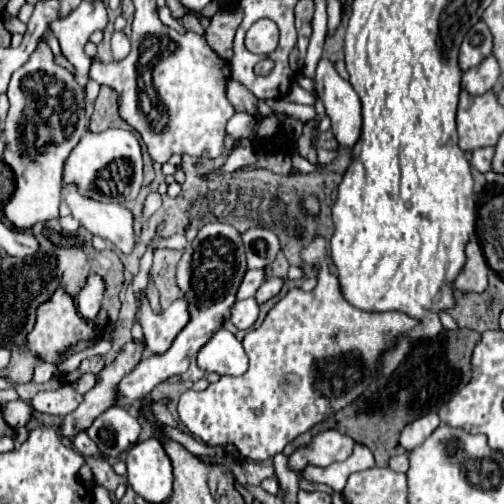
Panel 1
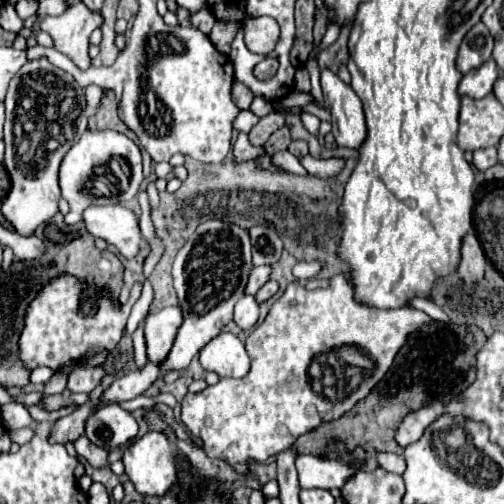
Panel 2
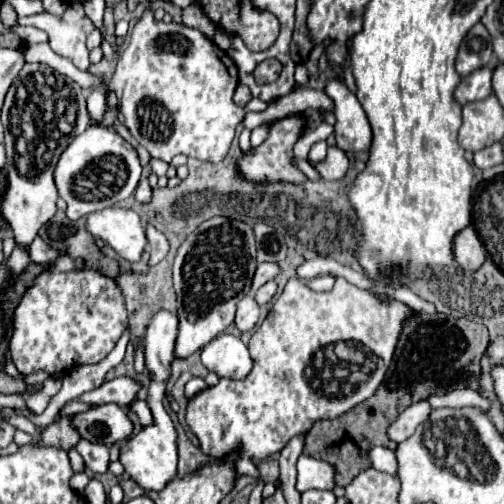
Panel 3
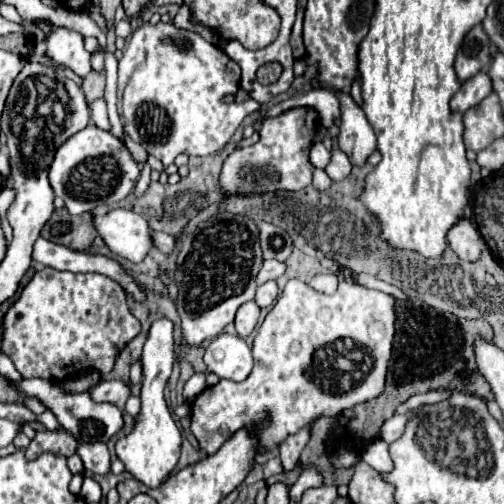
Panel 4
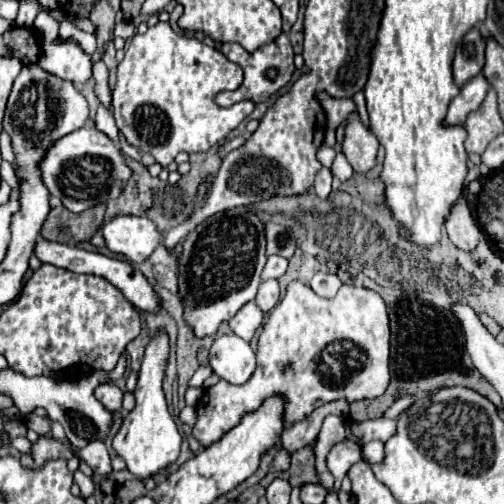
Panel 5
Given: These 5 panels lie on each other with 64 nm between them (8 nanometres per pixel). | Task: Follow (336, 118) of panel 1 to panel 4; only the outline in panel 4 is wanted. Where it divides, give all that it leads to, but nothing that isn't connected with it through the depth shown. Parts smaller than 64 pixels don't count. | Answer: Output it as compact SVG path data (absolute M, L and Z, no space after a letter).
M336 92L340 100L340 134L338 146L352 164L364 164L366 158L376 150L376 136L372 126L368 124L364 110L352 100L346 92Z

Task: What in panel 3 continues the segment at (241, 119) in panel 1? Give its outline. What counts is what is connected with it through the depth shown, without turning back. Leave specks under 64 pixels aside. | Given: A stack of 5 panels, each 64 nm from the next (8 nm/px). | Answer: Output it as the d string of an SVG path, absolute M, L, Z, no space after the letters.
M294 88L288 96L282 96L280 100L270 102L270 106L264 112L248 112L242 120L244 128L254 130L256 126L272 120L280 120L286 116L296 116L302 114L304 110L314 108L314 110L332 110L332 100L324 94L324 90L314 90L314 88Z

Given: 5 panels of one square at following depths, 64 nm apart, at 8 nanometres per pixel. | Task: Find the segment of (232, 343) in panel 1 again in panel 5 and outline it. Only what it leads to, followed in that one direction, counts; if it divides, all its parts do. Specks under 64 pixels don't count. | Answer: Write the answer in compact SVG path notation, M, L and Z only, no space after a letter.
M226 334L214 340L208 362L220 378L232 384L244 384L256 368L256 354L246 340L236 334Z

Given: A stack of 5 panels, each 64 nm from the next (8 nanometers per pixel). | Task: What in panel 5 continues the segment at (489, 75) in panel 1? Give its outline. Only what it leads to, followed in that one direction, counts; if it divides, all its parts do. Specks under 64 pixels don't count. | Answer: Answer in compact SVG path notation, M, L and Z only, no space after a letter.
M478 74L472 80L468 80L468 84L464 84L460 88L460 94L450 102L448 116L446 116L444 124L448 124L448 126L462 124L466 120L466 116L482 104L484 96L488 94L488 88L490 88L490 84L484 78L484 74Z

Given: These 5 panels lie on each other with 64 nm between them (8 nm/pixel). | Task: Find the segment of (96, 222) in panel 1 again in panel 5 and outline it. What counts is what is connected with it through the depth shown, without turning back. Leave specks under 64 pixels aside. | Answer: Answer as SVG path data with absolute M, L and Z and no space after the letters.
M114 216L100 230L110 252L126 256L132 264L144 262L162 240L154 222L142 216Z

